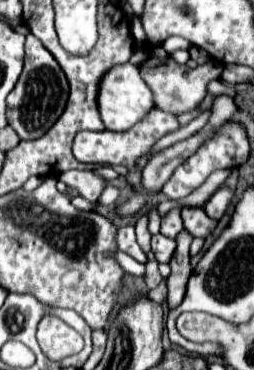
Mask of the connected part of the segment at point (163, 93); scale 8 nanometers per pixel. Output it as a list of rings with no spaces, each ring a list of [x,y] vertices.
[[[167,56],[163,60],[149,58],[147,62],[143,62],[141,76],[149,84],[149,88],[153,90],[155,108],[179,116],[183,112],[195,110],[203,102],[203,98],[207,94],[207,82],[213,80],[213,78],[221,78],[221,70],[223,70],[223,64],[215,62],[215,60],[209,60],[207,64],[197,66],[197,68],[189,68],[189,66],[177,64],[173,58]]]

